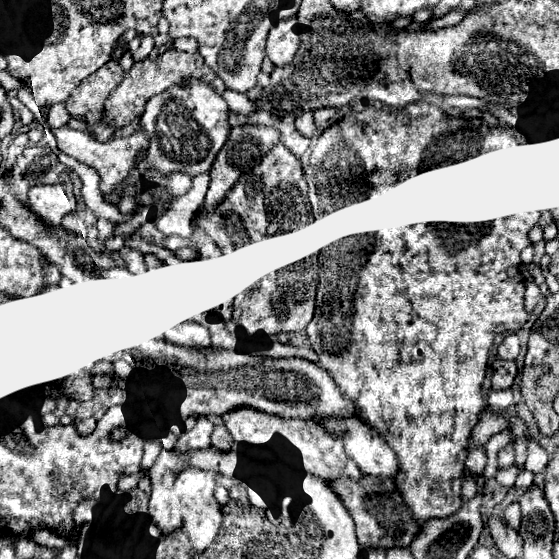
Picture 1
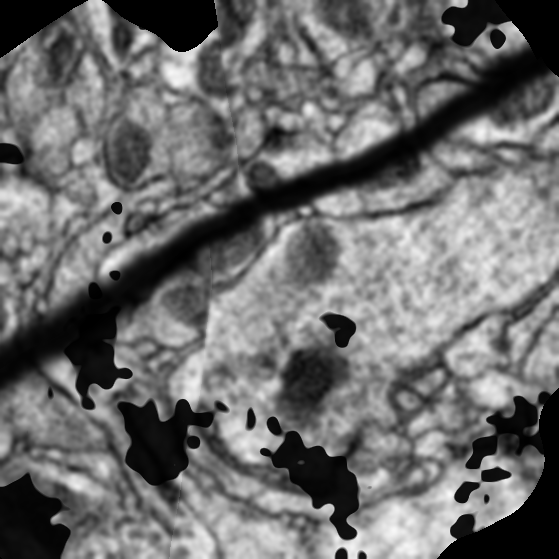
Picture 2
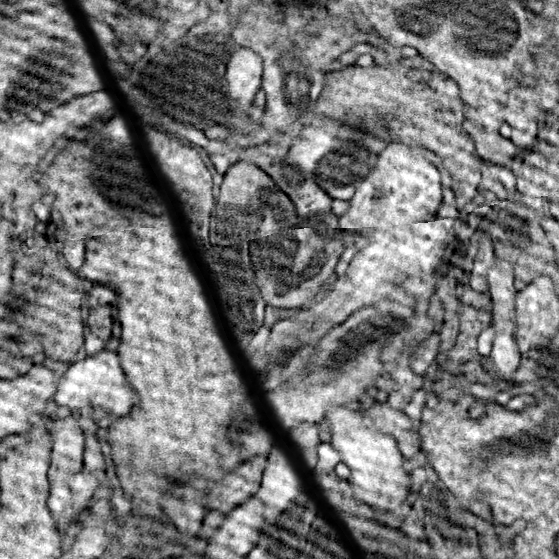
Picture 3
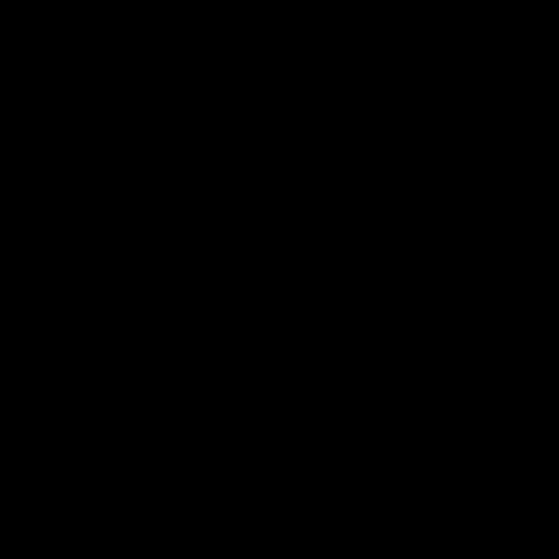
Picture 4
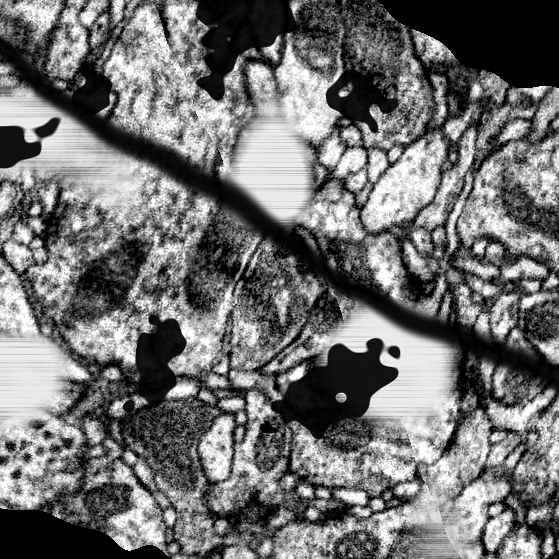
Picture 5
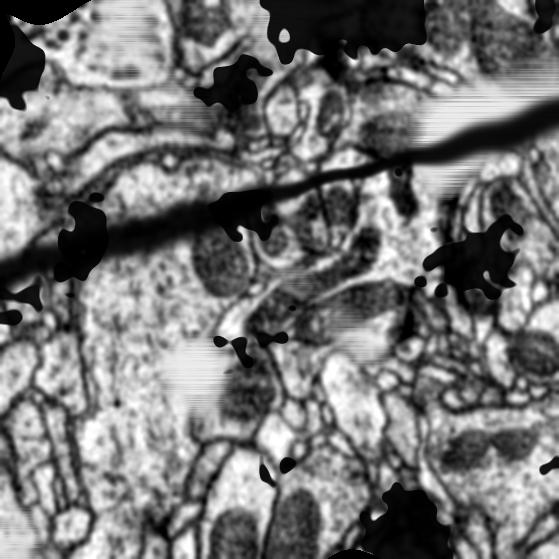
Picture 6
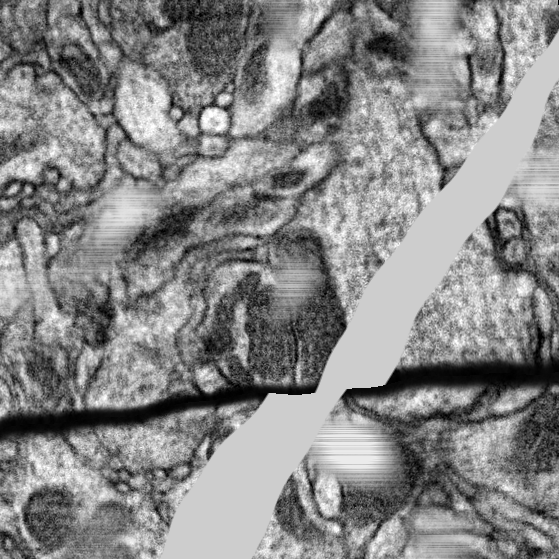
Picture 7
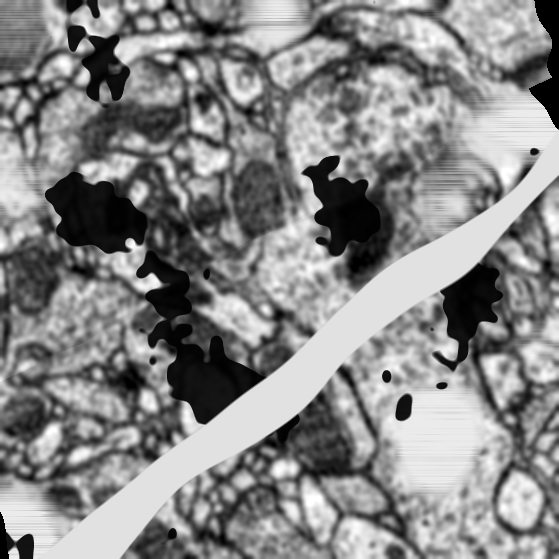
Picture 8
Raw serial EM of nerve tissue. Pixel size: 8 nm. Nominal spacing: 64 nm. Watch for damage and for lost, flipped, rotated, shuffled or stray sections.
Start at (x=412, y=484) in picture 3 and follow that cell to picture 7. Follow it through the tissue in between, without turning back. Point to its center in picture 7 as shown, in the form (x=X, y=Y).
(x=101, y=106)

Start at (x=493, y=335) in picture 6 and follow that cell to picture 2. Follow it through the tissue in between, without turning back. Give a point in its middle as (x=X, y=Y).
(x=255, y=29)

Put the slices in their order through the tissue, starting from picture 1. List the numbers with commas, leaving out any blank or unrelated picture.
1, 7, 3, 5, 6, 2, 8

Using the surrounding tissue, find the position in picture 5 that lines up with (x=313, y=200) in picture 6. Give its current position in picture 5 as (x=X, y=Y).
(x=299, y=313)

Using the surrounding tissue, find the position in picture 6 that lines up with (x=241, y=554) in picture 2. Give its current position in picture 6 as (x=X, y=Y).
(x=50, y=100)

